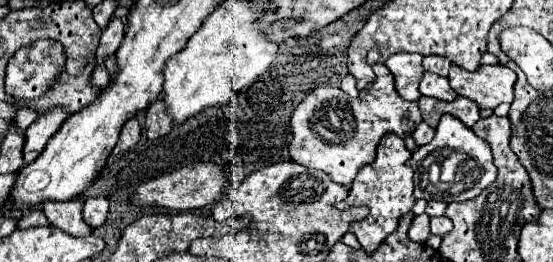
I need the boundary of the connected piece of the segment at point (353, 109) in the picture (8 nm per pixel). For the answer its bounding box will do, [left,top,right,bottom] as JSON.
[289,63,421,185]

